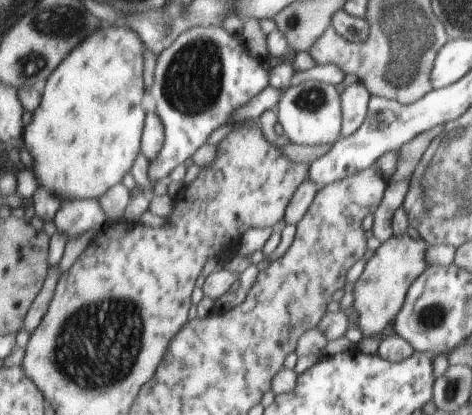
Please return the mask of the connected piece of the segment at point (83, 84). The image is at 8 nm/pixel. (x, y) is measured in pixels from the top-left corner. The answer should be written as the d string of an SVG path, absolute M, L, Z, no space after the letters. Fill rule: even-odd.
M123 23L119 25L102 24L102 28L98 32L99 34L93 34L81 46L77 46L75 54L71 58L65 58L65 61L51 74L46 83L46 88L43 90L40 108L37 108L37 111L32 114L32 120L24 130L24 142L33 158L32 170L38 183L37 186L53 193L60 199L61 204L63 204L63 201L75 201L76 199L98 200L101 196L105 196L109 188L121 184L123 178L132 173L133 166L142 152L142 138L148 116L145 108L143 108L143 98L145 98L145 91L147 90L144 80L145 44L136 31L124 26Z

